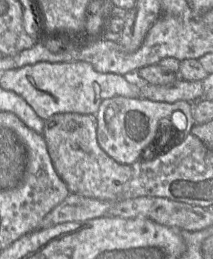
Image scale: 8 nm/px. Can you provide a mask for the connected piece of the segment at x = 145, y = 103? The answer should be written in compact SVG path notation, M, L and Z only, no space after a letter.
M114 96L108 99L105 99L101 102L99 109L96 113L96 120L97 120L97 142L101 149L108 154L112 159L114 159L117 163L132 165L134 162L139 160L141 151L142 157L145 157L149 161L151 159L157 159L160 156L156 154L161 150L155 151L154 154L148 156L148 154L154 149L154 145L158 144L160 141L164 140L166 133L170 131L171 137L169 140L172 140L173 143L176 140L177 133L175 131L172 132L171 129L171 116L174 112L182 112L185 116L185 127L184 127L184 137L187 137L192 127L195 125L195 121L193 119L192 114L192 106L193 103L187 101L176 101L173 103L167 102L157 102L151 101L145 98L127 98L124 96Z

